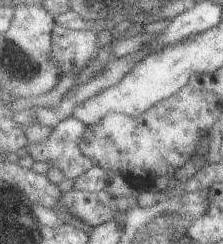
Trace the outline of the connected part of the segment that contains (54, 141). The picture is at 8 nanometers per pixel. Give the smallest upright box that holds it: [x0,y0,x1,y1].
[31,115,97,179]

